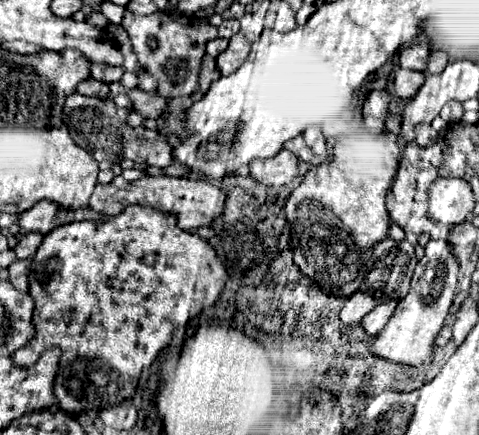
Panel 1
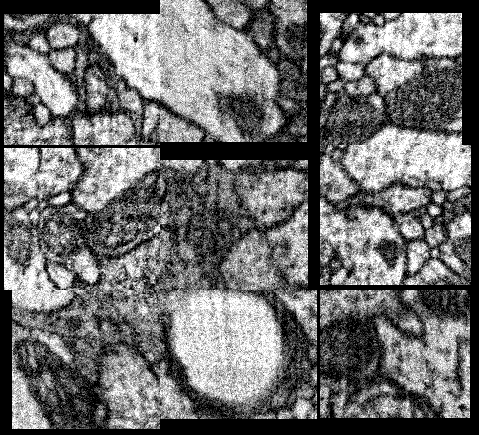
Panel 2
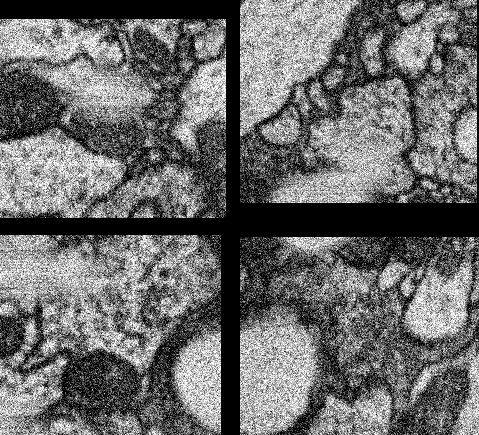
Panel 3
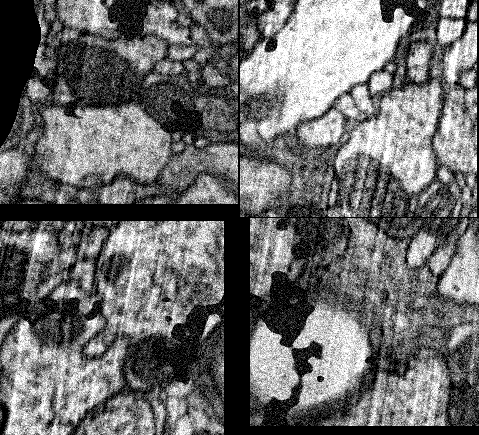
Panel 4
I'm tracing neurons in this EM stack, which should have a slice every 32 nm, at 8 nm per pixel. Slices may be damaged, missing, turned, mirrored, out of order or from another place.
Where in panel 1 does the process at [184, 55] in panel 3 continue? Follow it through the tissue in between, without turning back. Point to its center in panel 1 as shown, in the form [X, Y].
[209, 72]

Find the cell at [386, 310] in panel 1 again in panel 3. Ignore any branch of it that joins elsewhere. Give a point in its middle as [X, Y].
[409, 284]

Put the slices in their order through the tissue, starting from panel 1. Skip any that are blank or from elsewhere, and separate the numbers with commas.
1, 4, 2, 3

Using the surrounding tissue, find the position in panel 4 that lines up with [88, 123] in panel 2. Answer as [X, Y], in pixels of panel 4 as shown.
[425, 93]

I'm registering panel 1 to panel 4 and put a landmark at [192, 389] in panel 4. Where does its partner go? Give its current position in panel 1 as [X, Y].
[134, 422]

